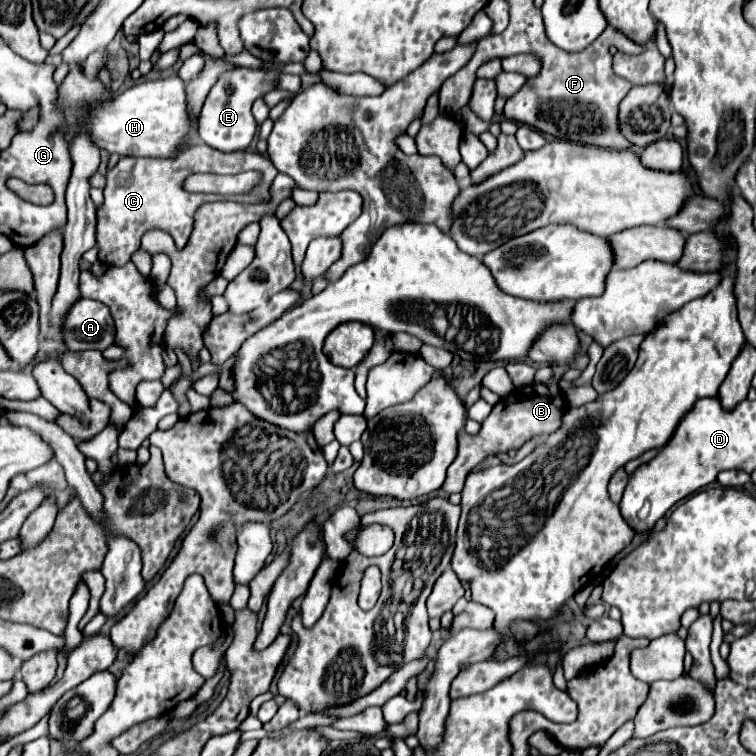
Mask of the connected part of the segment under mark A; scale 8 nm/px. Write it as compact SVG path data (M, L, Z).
M76 301L62 323L62 341L70 351L104 351L114 341L114 327L108 307L100 301Z

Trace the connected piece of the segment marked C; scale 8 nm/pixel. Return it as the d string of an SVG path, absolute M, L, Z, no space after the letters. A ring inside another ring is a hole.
M192 145L182 151L174 159L148 159L148 157L122 157L108 173L106 173L106 187L104 187L104 201L96 209L96 247L98 247L98 261L122 267L130 261L132 253L140 249L140 237L148 229L166 229L178 249L184 249L188 243L192 229L194 229L194 211L208 201L240 201L240 203L258 203L266 201L268 189L278 175L276 167L268 157L260 153L248 151L234 151L222 153L208 145ZM242 171L258 171L262 175L260 183L242 195L204 195L204 193L188 193L182 189L182 181L190 173L220 173L220 175L236 175Z

